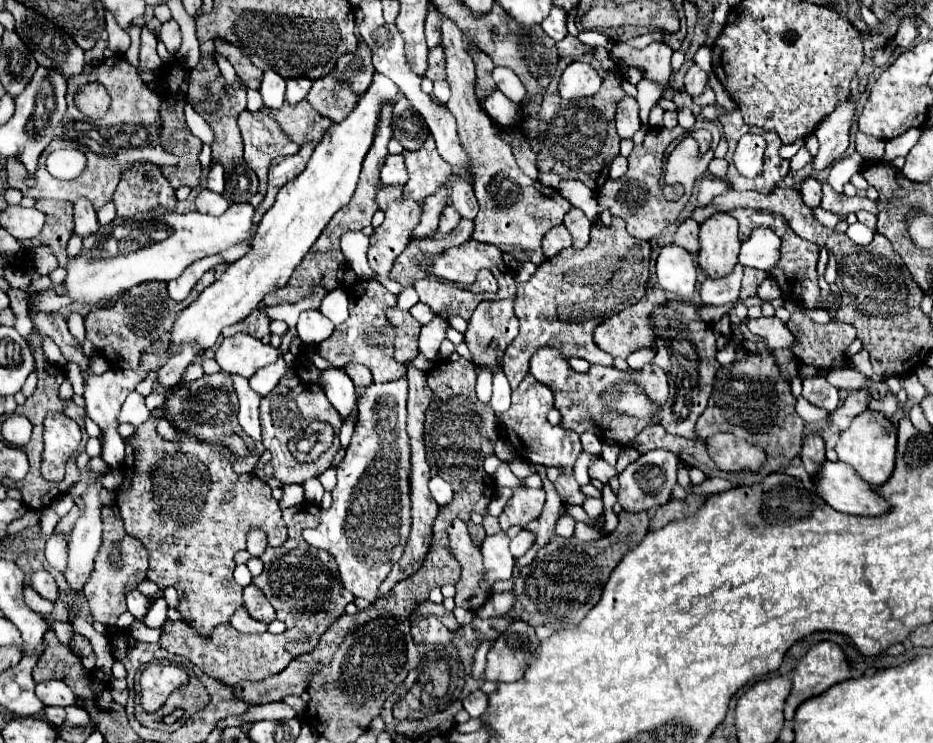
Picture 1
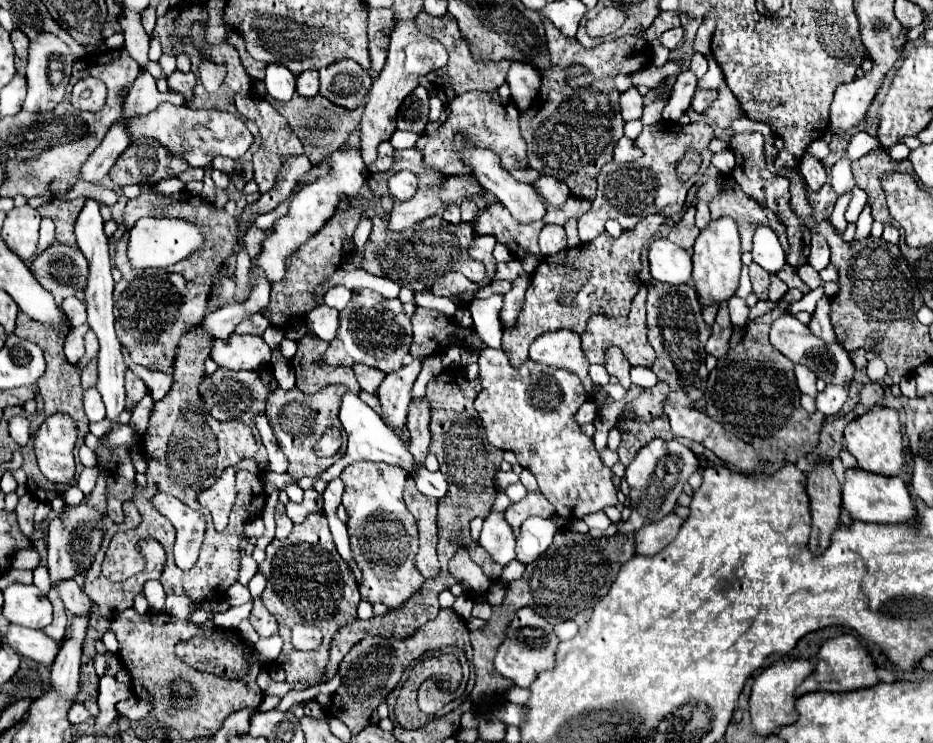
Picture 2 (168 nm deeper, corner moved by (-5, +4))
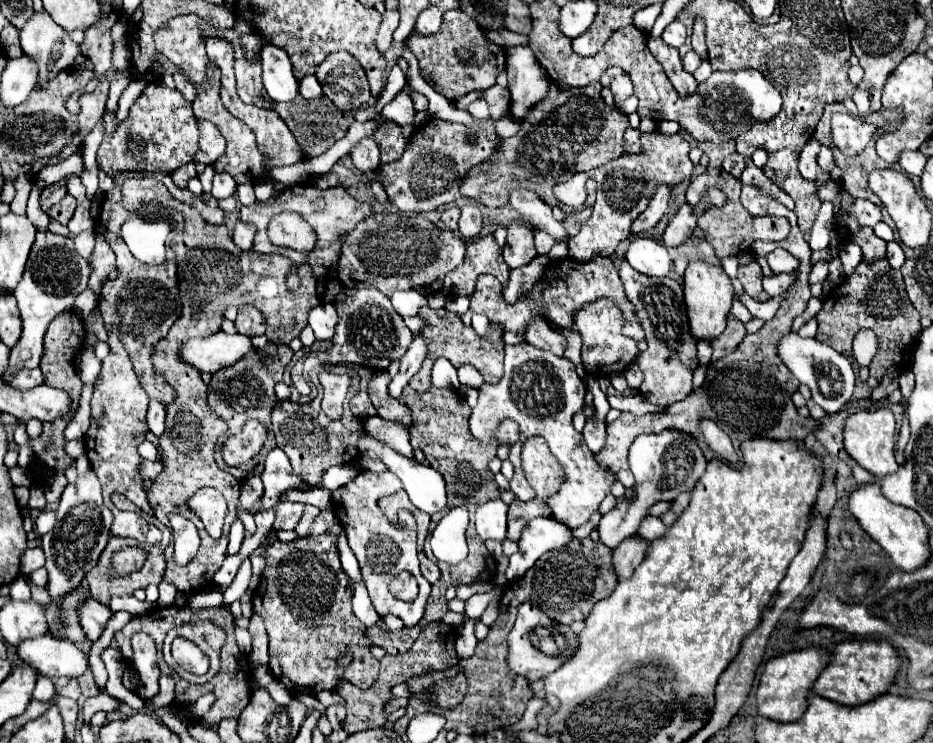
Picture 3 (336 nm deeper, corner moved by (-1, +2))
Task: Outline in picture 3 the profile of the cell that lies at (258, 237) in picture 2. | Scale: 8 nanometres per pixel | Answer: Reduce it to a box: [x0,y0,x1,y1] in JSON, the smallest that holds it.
[240,184,372,280]

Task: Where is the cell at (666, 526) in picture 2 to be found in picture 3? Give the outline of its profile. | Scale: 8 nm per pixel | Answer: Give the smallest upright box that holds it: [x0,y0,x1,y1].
[614,536,650,578]

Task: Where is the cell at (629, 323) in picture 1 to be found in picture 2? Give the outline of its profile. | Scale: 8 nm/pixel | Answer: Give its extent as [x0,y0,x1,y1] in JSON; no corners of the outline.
[582,286,656,368]

